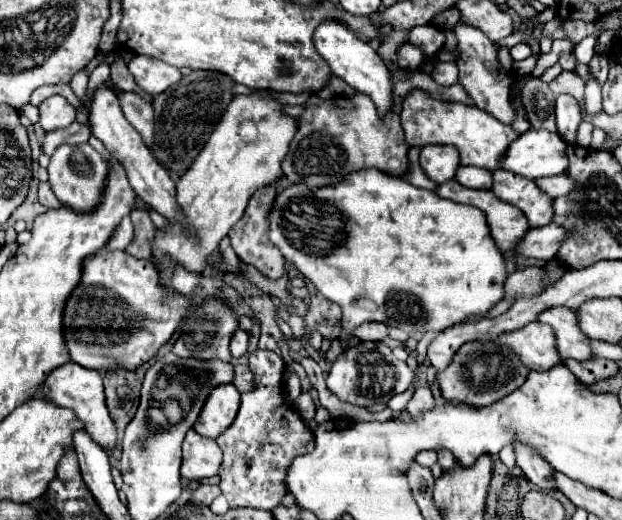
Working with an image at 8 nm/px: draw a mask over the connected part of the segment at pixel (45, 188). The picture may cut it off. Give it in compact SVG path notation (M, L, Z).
M40 183L38 199L40 199L40 203L42 203L44 207L48 207L48 209L56 209L56 207L60 207L58 197L56 197L56 195L54 195L54 191L50 189L50 183Z

